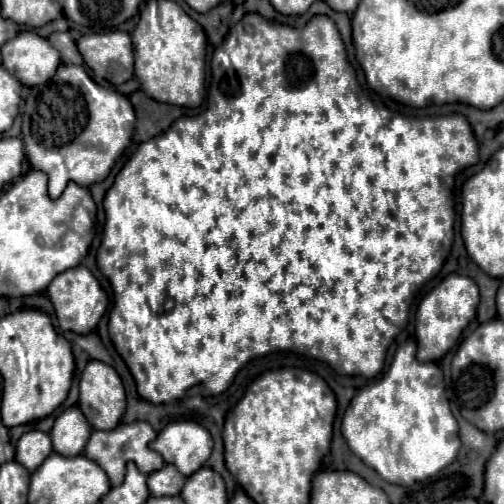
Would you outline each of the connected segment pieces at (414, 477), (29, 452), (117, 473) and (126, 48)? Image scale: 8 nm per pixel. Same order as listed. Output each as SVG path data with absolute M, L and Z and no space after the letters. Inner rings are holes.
M403 342L383 378L358 389L343 416L343 438L365 466L391 484L411 486L449 466L461 446L457 420L445 396L443 372L435 362L417 362L417 342Z
M31 430L19 438L15 460L21 466L25 466L29 472L33 472L33 470L37 470L37 466L41 466L41 462L51 452L53 452L53 446L51 446L49 434L41 432L41 430Z
M131 422L131 424L119 424L117 428L109 430L109 432L101 432L101 430L93 430L91 438L85 446L85 456L93 458L93 462L97 462L105 474L109 474L111 486L119 486L123 482L125 476L125 464L129 460L133 460L137 464L137 468L143 474L151 474L153 470L159 470L165 462L161 458L161 454L157 454L155 450L149 448L149 444L157 438L155 430L151 428L149 422Z
M127 32L87 34L77 40L85 64L107 82L119 86L133 76L133 46Z

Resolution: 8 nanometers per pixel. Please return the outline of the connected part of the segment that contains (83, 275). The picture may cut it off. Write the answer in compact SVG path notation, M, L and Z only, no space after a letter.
M81 264L71 270L61 272L47 288L47 294L55 306L57 322L61 330L71 330L75 334L89 334L97 328L97 322L107 310L107 294L101 290L97 278Z

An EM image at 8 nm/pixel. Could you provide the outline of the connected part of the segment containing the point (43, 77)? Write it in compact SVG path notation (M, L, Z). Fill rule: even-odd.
M19 32L1 48L3 66L25 86L37 86L53 76L53 70L61 64L59 52L47 38L35 32Z

